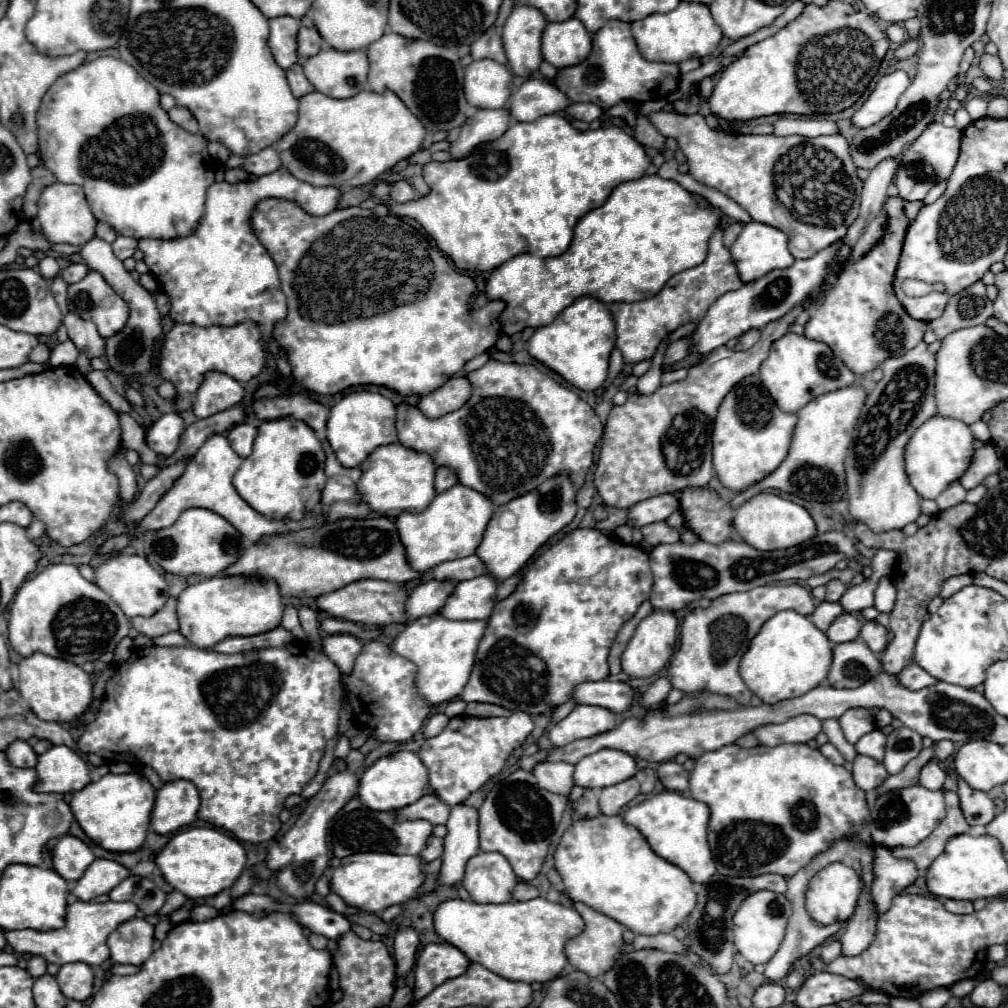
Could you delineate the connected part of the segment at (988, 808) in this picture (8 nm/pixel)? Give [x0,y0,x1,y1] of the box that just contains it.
[958,780,996,826]

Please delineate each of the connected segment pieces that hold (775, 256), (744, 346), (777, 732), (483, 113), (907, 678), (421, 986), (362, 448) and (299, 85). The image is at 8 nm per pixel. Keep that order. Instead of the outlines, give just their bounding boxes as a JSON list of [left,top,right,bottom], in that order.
[[730,220,794,282],[734,330,760,350],[752,714,822,746],[448,110,512,160],[898,662,938,690],[414,944,470,1000],[326,392,396,468],[286,62,314,98]]

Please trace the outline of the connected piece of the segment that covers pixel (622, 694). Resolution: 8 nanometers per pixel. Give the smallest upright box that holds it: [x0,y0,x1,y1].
[572,682,634,712]

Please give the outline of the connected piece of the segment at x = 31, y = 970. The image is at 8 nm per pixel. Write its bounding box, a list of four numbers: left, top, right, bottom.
[28,956,46,978]

